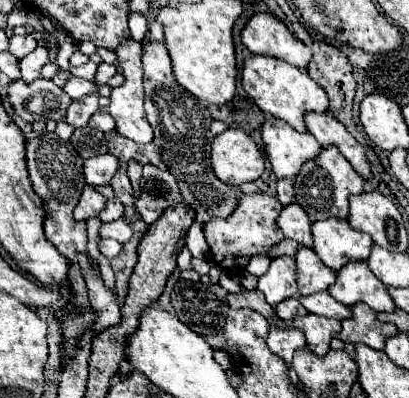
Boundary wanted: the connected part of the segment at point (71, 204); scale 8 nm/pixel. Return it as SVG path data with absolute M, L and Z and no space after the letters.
M45 133L37 139L27 141L27 167L29 167L29 177L33 183L33 191L41 197L43 207L45 207L45 237L55 245L55 249L69 261L69 279L71 279L71 289L73 289L73 305L89 311L91 305L87 301L87 285L79 267L79 253L87 253L87 233L85 233L85 223L77 223L73 219L73 209L79 201L79 195L85 187L85 177L83 177L83 159L71 151L71 143L59 139L55 133Z

